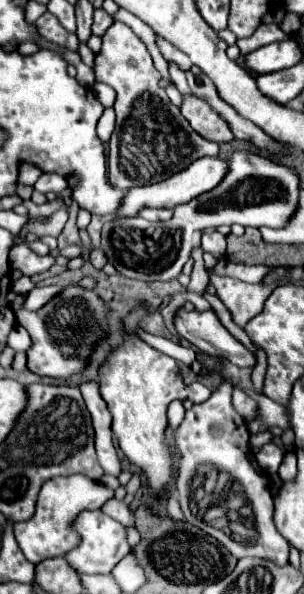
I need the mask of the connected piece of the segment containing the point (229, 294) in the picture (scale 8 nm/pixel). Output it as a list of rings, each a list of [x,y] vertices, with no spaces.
[[[216,279],[216,295],[222,299],[222,303],[228,307],[228,311],[232,313],[232,319],[236,325],[244,327],[250,319],[256,317],[256,313],[262,311],[264,301],[268,299],[268,295],[272,293],[274,287],[284,285],[286,281],[280,283],[272,283],[272,285],[250,285],[250,283],[242,283],[240,285],[232,279]]]

